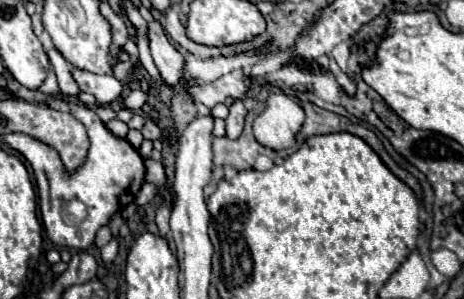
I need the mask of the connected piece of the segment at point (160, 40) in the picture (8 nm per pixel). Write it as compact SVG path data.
M159 21L147 23L147 39L149 39L149 49L153 55L153 61L167 85L177 85L181 81L181 69L183 69L183 57L175 47L169 43L163 27Z

